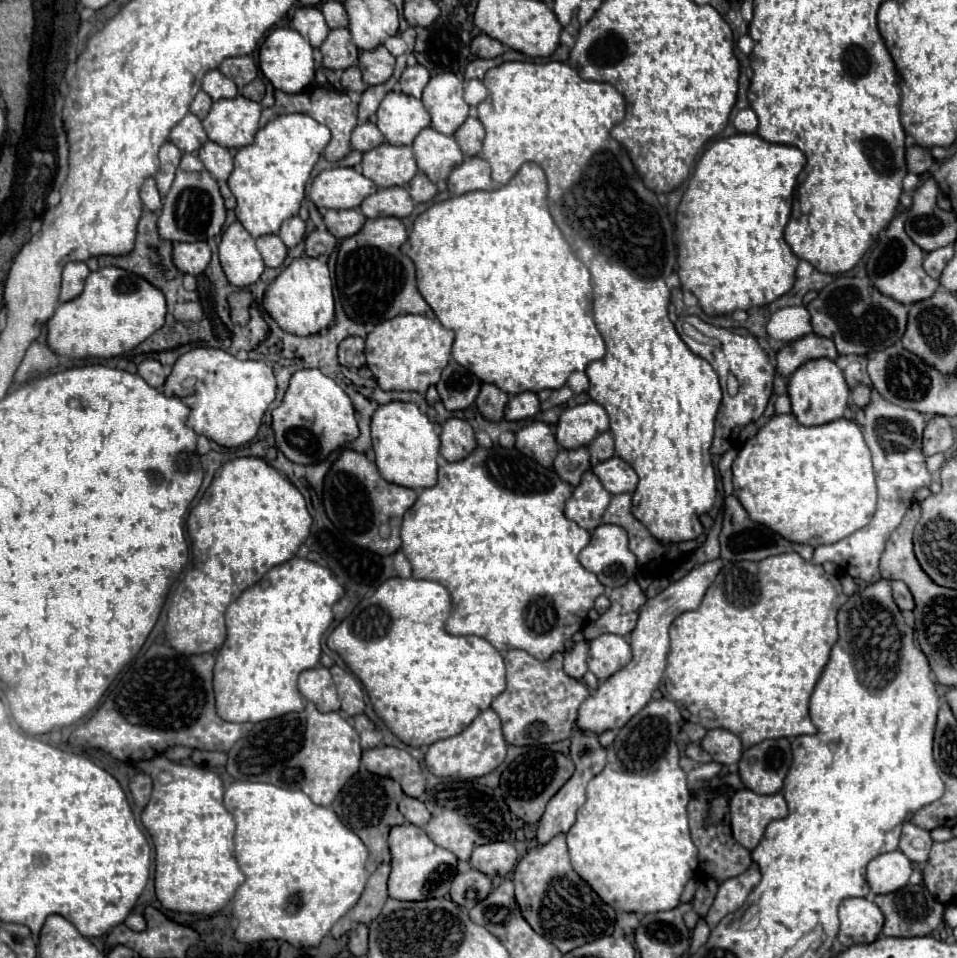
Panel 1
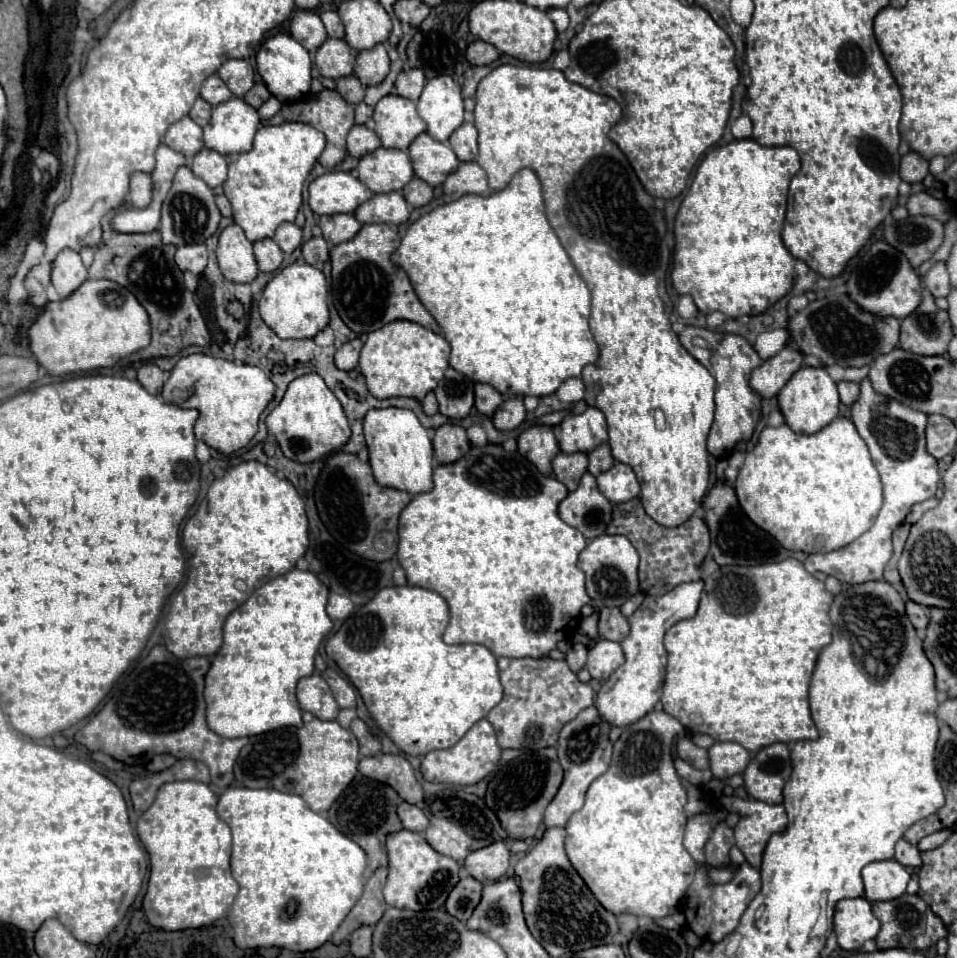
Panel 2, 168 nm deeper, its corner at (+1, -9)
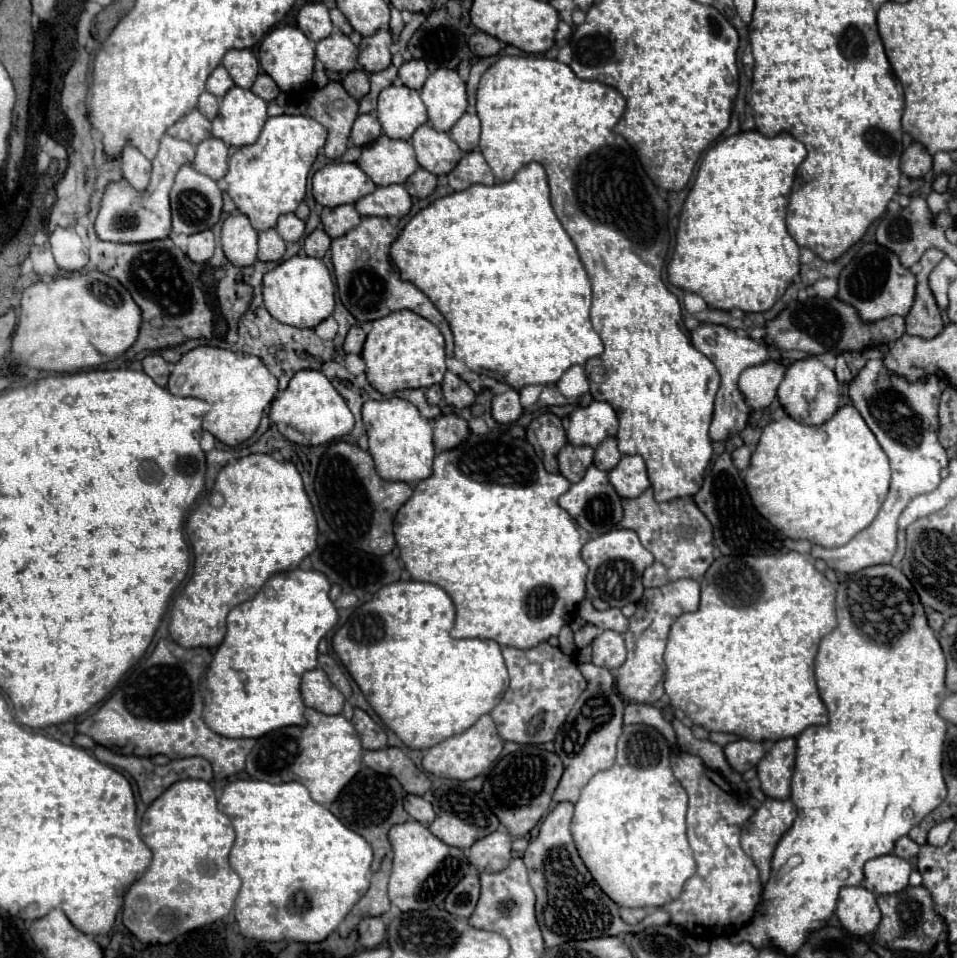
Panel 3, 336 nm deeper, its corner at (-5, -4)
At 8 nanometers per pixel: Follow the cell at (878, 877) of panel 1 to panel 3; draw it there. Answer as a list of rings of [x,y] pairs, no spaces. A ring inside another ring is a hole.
[[[893,853],[869,859],[865,863],[863,887],[871,893],[899,893],[909,885],[911,865]]]

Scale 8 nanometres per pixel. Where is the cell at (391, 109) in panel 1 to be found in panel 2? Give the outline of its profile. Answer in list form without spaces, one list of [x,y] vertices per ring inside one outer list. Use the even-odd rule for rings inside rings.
[[[389,94],[375,106],[375,134],[385,148],[407,150],[413,138],[425,132],[425,122],[419,118],[411,100]]]

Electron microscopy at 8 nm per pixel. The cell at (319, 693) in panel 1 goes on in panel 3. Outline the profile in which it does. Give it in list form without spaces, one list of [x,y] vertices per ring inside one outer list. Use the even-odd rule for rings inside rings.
[[[311,669],[301,677],[301,695],[307,707],[313,707],[321,713],[341,713],[345,697],[333,683],[327,679],[323,669]]]

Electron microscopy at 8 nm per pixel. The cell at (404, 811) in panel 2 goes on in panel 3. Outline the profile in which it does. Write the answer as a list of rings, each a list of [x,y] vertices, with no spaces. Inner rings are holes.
[[[405,795],[403,805],[405,805],[405,811],[411,815],[411,819],[415,819],[419,823],[429,825],[435,819],[435,811],[433,811],[431,803],[427,803],[419,795]]]

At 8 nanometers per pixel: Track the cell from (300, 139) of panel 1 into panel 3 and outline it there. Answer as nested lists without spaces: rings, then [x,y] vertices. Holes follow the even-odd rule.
[[[277,115],[267,119],[259,139],[253,145],[239,147],[231,155],[225,175],[229,185],[227,193],[257,231],[275,227],[279,215],[295,211],[305,199],[307,175],[323,149],[325,139],[327,129],[323,129],[323,125],[315,119],[305,115]]]

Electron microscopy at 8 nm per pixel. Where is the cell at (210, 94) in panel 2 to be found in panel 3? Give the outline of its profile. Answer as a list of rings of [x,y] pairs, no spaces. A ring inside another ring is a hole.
[[[219,65],[207,79],[207,91],[213,93],[215,97],[223,97],[231,87],[233,87],[233,81],[223,65]]]

